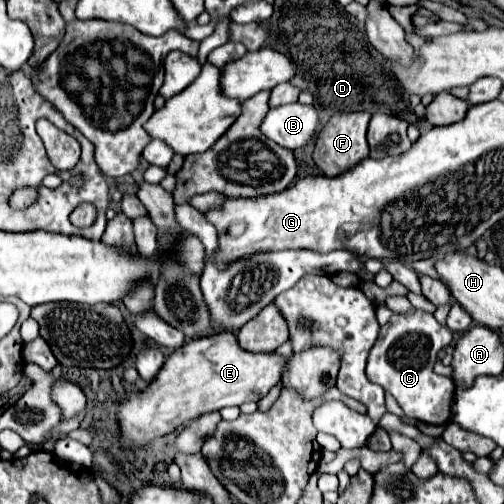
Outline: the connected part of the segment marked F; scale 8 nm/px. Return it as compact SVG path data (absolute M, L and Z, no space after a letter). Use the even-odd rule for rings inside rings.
M340 113L330 117L330 121L318 133L316 149L312 155L314 163L324 171L324 175L338 177L340 173L352 169L352 165L368 157L368 143L366 143L368 121L370 121L370 113Z

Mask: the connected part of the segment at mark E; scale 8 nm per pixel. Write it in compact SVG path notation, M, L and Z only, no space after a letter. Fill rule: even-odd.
M216 333L210 337L194 339L176 349L156 381L144 391L126 397L118 411L122 437L130 447L140 447L154 437L174 431L178 425L186 425L200 413L220 411L222 407L242 405L246 401L260 401L274 385L280 383L288 357L278 353L252 353L240 347L234 333Z

